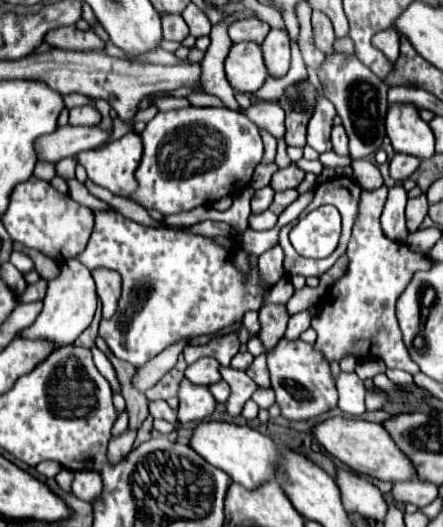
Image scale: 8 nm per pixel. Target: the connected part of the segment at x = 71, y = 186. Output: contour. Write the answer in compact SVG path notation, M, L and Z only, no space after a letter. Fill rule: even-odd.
M68 179L66 183L68 183L68 194L74 201L80 203L80 205L84 205L88 207L88 209L94 209L94 211L98 211L98 209L108 209L108 207L110 207L110 205L106 205L104 201L96 199L78 179Z

